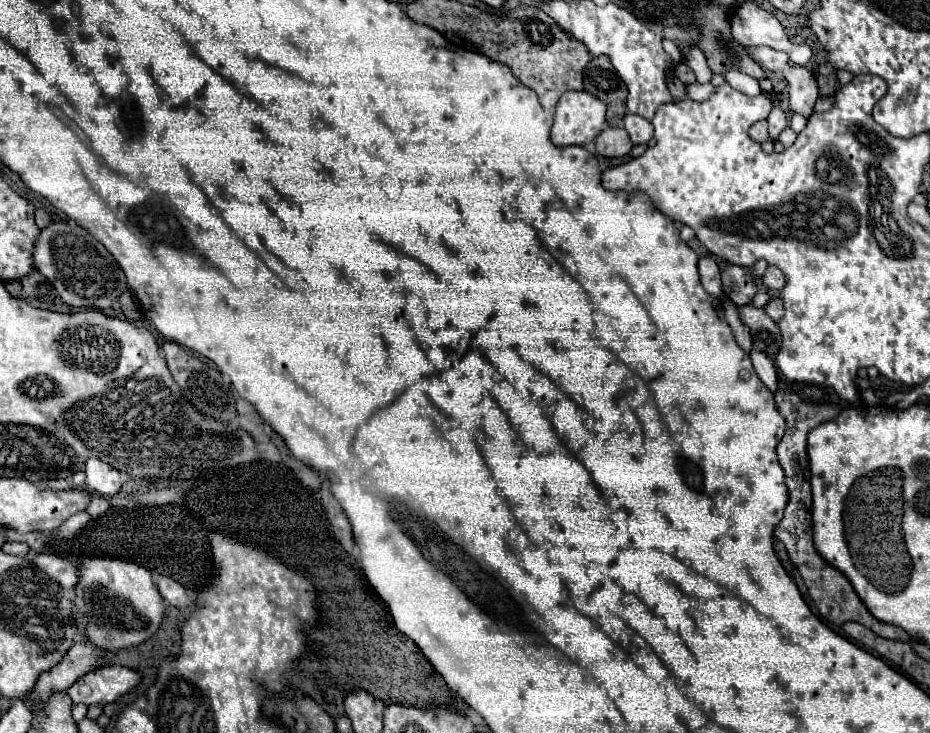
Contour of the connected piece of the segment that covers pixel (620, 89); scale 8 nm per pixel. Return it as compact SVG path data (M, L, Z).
M593 57L583 71L585 91L599 97L607 105L607 123L619 125L627 113L627 87L619 79L611 61L603 57Z

